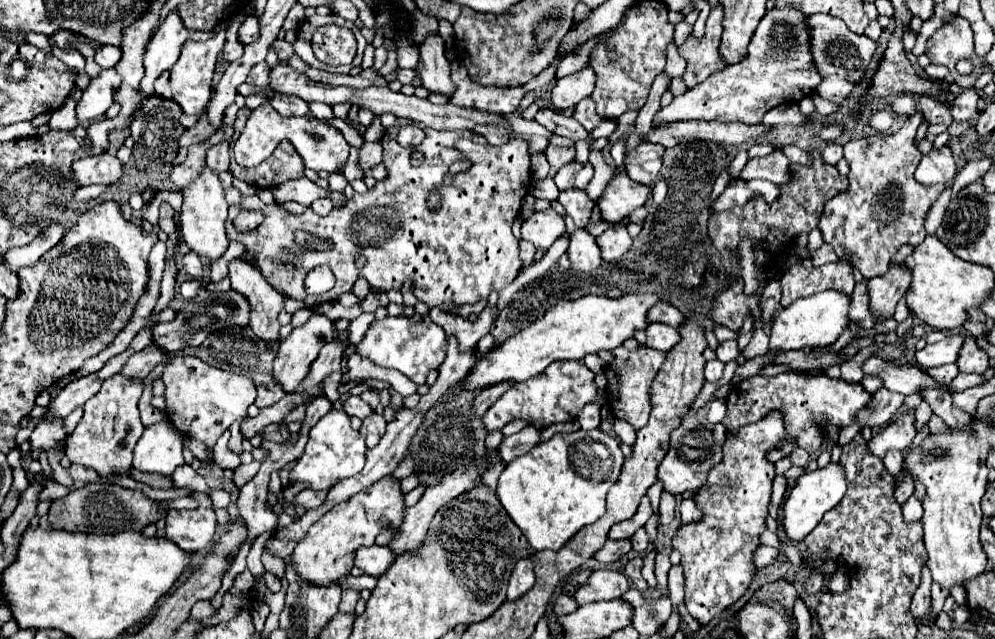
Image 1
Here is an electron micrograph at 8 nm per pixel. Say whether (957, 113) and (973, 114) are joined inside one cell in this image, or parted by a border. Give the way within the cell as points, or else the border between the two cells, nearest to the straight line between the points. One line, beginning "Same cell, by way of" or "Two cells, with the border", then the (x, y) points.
Same cell, by way of (965, 112)

